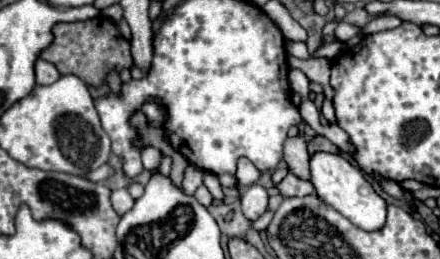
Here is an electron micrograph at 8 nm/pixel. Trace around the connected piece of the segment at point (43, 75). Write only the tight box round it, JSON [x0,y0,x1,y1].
[35,59,59,85]

